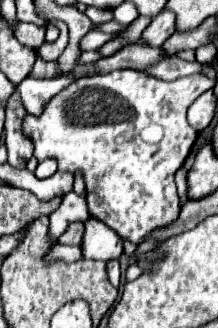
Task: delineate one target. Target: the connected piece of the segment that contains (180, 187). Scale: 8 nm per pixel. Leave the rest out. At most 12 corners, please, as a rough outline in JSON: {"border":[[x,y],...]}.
{"border":[[184,166],[176,172],[180,206],[188,200],[186,198],[186,170]]}

